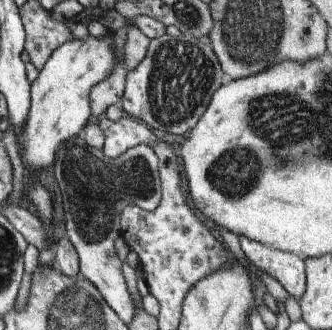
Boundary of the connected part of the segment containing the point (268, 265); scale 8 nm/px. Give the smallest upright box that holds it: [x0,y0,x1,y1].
[238,236,306,302]

